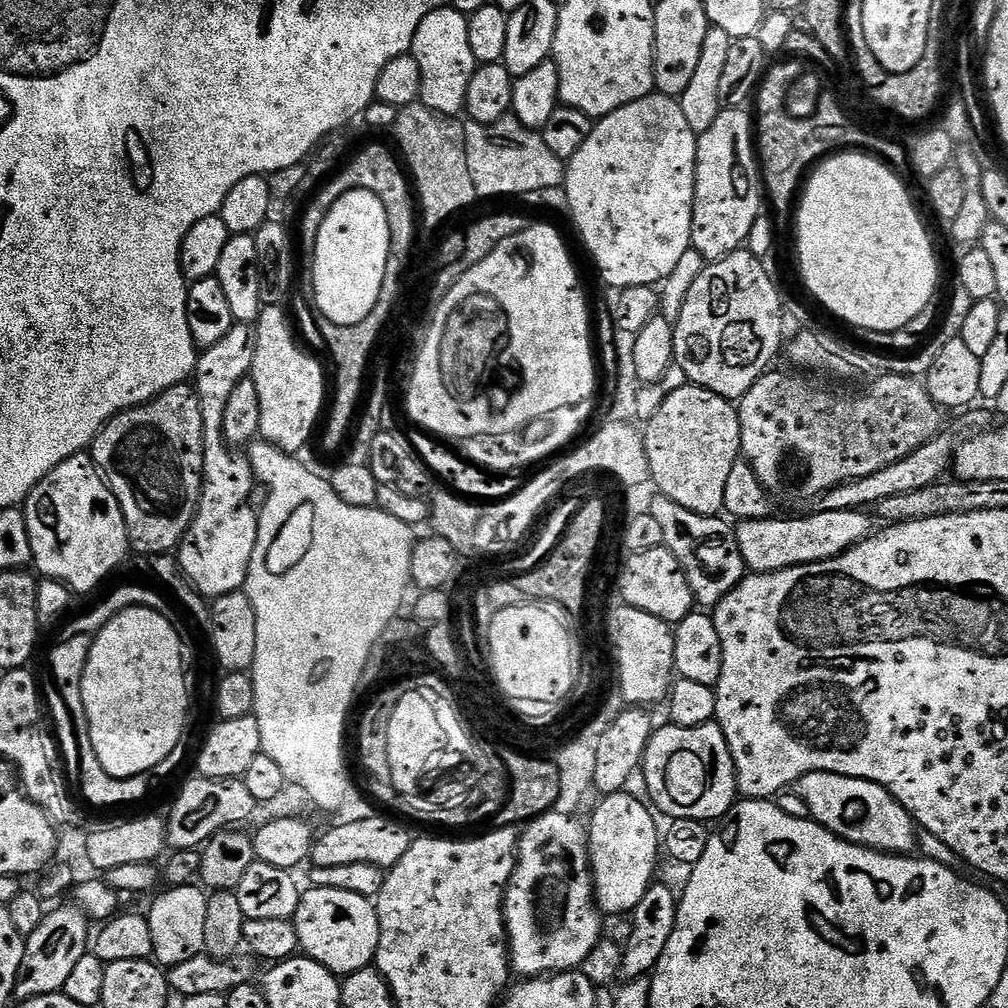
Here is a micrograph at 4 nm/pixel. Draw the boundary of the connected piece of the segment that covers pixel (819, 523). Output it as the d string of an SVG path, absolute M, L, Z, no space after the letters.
M864 510L855 512L822 512L816 516L804 516L801 520L746 520L736 528L737 541L747 567L753 573L777 572L783 568L793 568L799 564L813 564L823 560L833 560L841 556L847 548L861 544L873 535L873 517Z

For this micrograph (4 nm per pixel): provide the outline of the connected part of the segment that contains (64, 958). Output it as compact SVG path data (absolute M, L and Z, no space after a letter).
M69 906L69 908L56 908L45 915L41 925L33 933L26 936L24 946L24 961L20 967L20 976L16 980L16 991L14 993L17 1001L38 998L46 994L54 994L61 990L67 989L68 980L74 974L78 962L86 959L86 953L90 948L90 932L88 936L88 927L90 921L81 908Z

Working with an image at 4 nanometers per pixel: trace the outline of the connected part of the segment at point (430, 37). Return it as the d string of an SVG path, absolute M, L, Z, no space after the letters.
M451 6L428 14L414 36L411 55L416 57L424 74L423 107L444 118L456 118L459 112L463 113L468 107L468 87L478 67L470 46L468 16Z

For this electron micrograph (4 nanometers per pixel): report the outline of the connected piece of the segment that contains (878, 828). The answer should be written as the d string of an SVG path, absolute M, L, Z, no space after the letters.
M811 772L794 785L794 792L810 806L812 819L842 840L889 854L912 854L917 851L916 820L881 784L833 772Z

